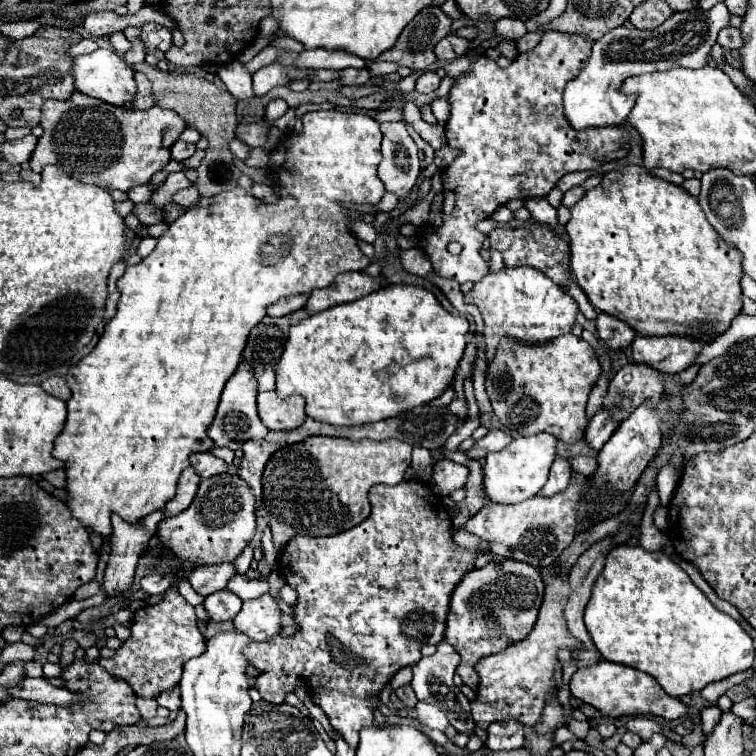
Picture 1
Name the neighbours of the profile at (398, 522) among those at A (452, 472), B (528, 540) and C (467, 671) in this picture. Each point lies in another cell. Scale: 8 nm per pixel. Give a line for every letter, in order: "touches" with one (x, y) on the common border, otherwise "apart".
A: touches (434, 490)
B: touches (488, 541)
C: touches (450, 601)

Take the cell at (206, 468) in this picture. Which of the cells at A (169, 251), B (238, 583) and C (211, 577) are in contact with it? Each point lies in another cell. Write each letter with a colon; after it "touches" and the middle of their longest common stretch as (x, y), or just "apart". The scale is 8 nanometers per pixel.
A: touches (196, 452)
B: apart
C: apart

